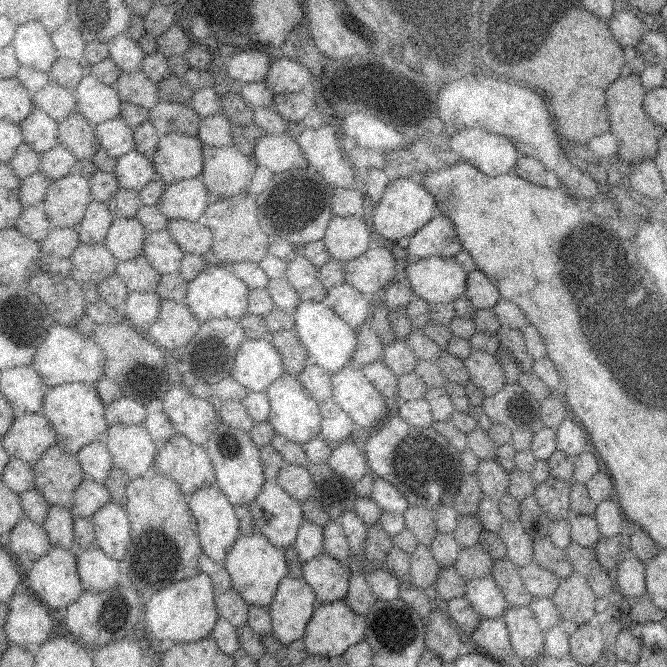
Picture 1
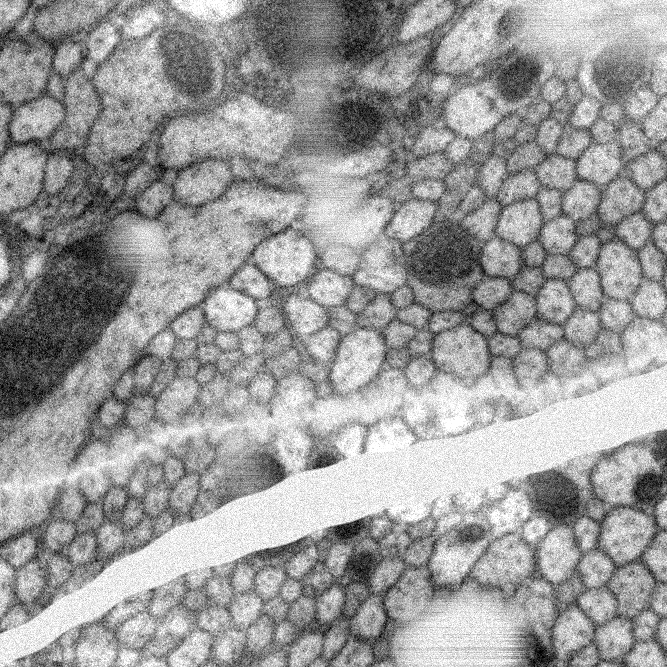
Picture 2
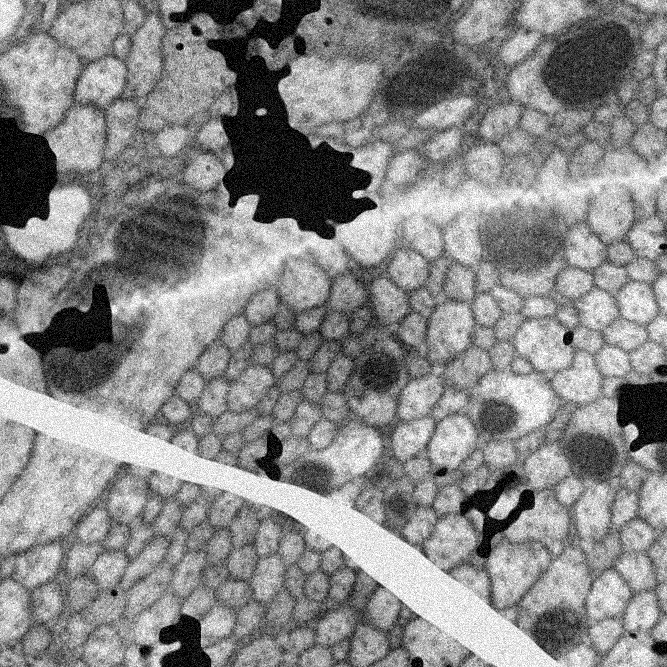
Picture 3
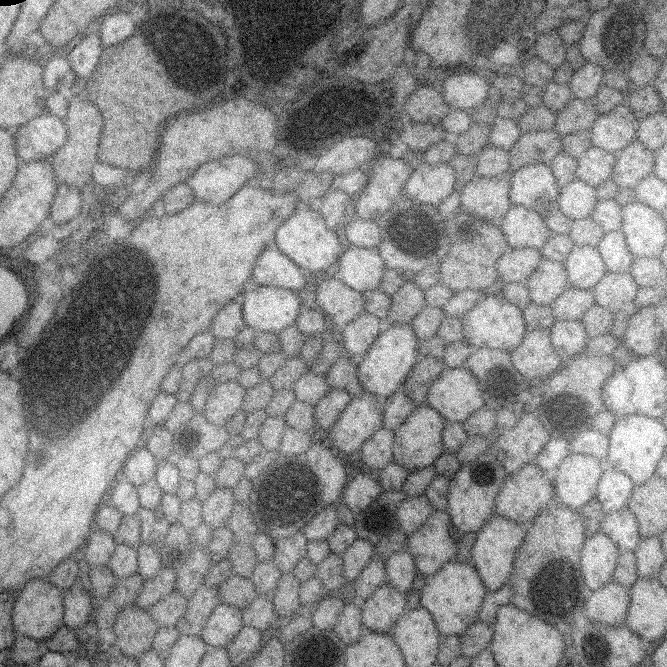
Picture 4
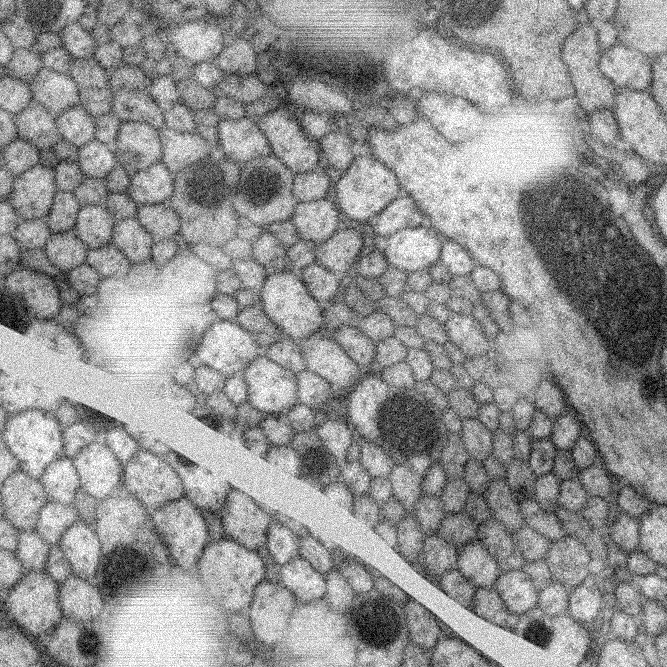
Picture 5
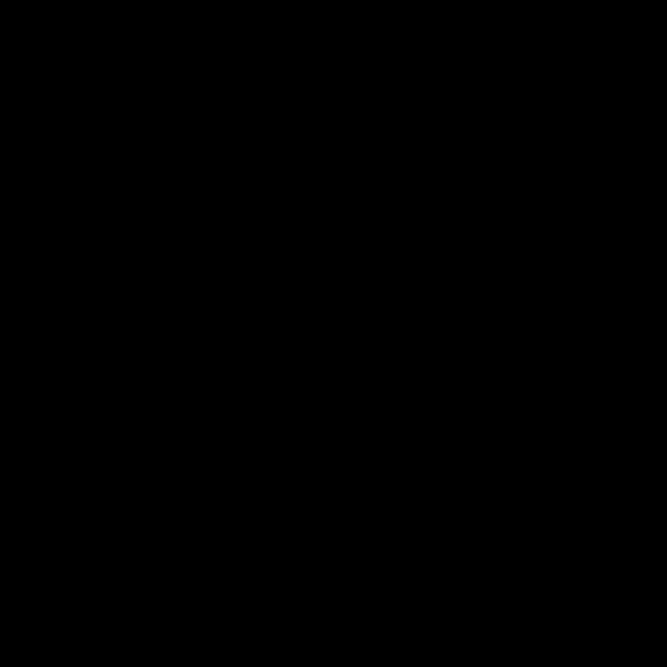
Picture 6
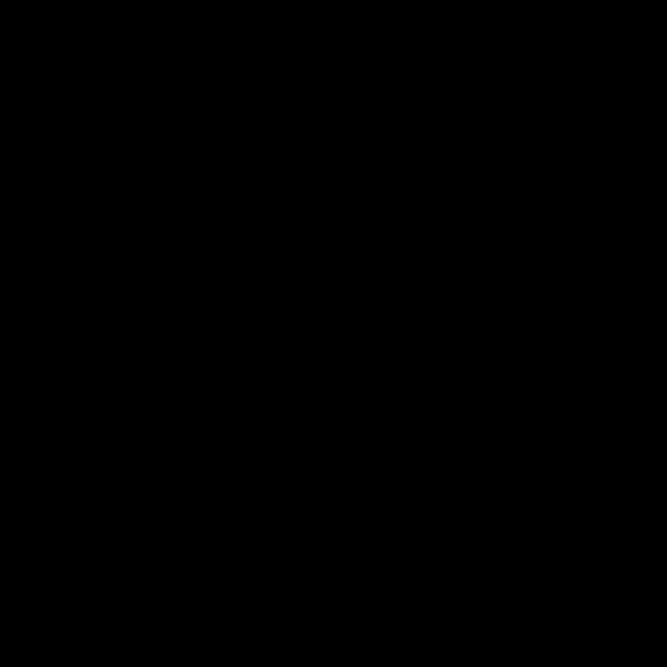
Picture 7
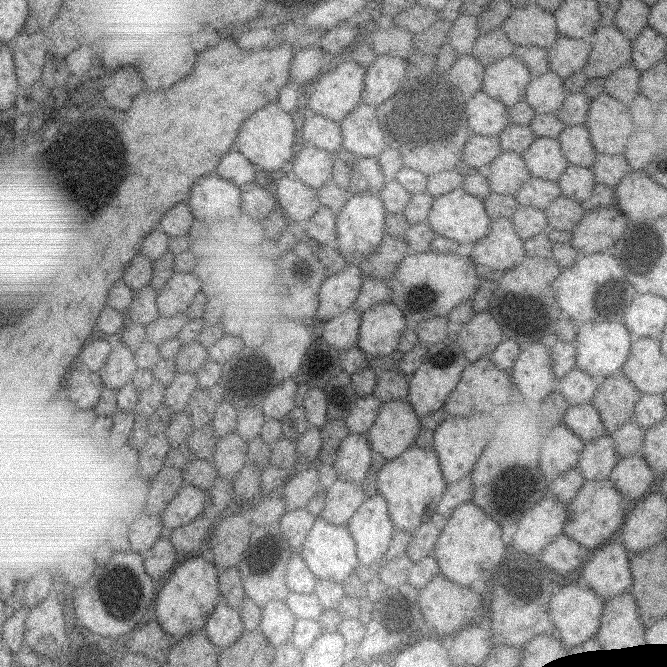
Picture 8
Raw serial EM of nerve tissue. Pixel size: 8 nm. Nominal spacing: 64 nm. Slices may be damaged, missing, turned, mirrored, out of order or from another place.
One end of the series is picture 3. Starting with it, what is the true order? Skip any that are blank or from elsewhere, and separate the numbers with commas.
3, 8, 2, 5, 4, 1

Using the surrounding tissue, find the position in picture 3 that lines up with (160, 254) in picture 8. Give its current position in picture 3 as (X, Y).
(239, 342)

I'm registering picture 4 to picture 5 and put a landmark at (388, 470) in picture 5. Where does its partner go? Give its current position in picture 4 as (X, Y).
(310, 532)

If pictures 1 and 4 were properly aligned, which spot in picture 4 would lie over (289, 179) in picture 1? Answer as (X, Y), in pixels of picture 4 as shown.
(421, 209)

